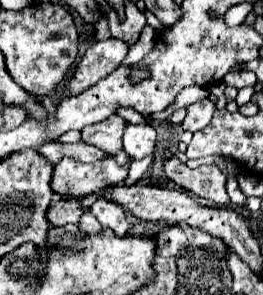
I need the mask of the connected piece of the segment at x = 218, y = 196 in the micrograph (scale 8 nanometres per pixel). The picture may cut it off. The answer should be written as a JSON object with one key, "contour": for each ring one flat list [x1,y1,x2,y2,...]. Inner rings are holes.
{"contour":[[173,157,173,159,165,161,163,171,165,171,167,179,171,179,181,189,185,189,197,197,209,199,217,207,223,207,223,209,231,207,231,201,229,201,229,195,225,189,227,177,219,171,219,167,201,165,197,169,189,169,177,157]]}

